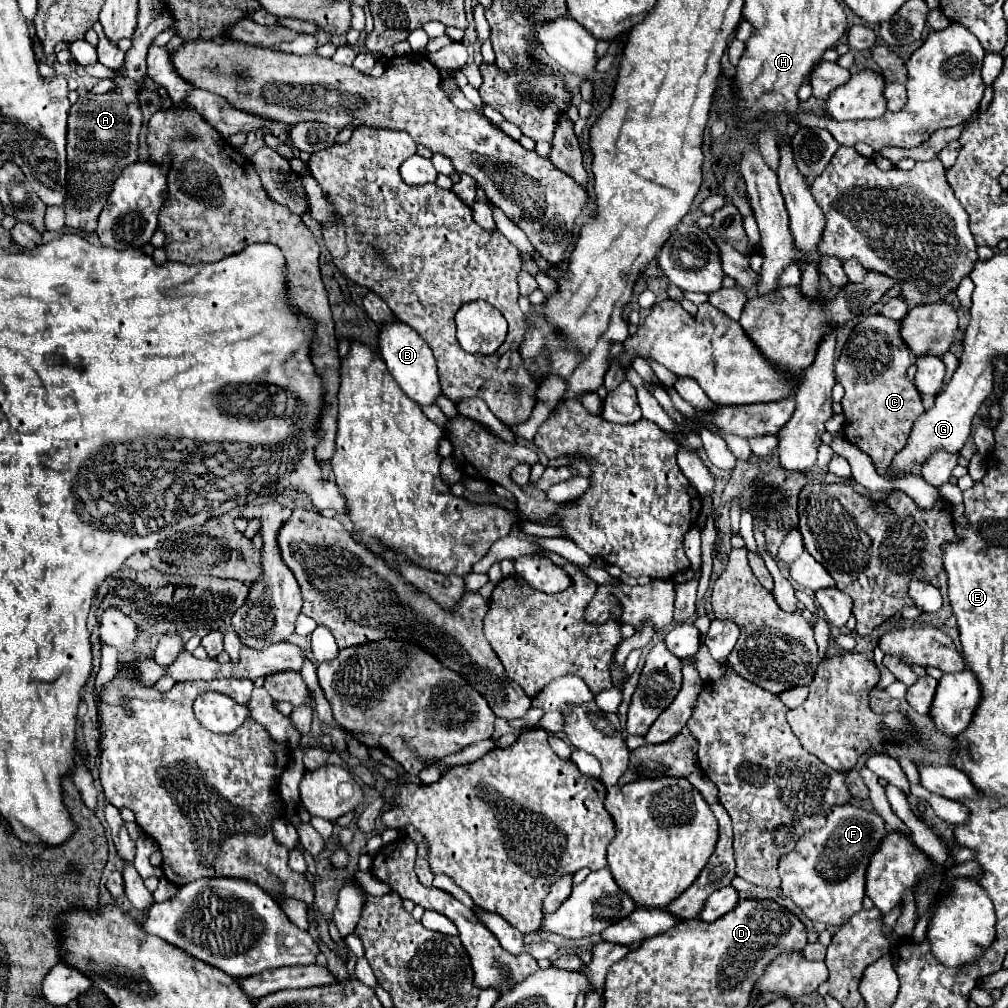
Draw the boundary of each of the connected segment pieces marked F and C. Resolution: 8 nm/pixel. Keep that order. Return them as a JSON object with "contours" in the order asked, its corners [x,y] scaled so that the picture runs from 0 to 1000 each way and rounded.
{"contours":[[[[843,796],[825,800],[819,806],[819,819],[798,825],[788,843],[774,851],[776,885],[786,891],[806,915],[833,921],[845,907],[855,903],[859,861],[869,839],[879,829],[879,815],[869,806]]],[[[861,313],[861,315],[853,317],[847,323],[847,327],[845,327],[841,339],[837,341],[835,351],[829,359],[829,367],[827,367],[829,379],[833,379],[837,383],[837,395],[833,399],[835,411],[837,411],[837,423],[835,423],[837,435],[865,454],[869,468],[875,474],[881,474],[881,466],[885,462],[889,448],[893,448],[899,442],[899,437],[903,433],[907,419],[919,409],[915,403],[913,389],[899,373],[899,367],[905,361],[907,361],[905,351],[893,335],[893,319],[877,315],[877,313]]]]}

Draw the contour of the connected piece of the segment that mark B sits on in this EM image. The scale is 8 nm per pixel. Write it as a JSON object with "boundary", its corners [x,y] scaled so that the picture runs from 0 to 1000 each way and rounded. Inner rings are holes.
{"boundary":[[[397,317],[383,319],[375,329],[375,341],[377,341],[377,351],[379,351],[387,371],[391,373],[395,383],[401,387],[401,391],[405,395],[409,395],[411,399],[415,399],[417,403],[431,401],[433,393],[437,391],[437,377],[433,371],[433,357],[429,353],[429,347],[417,335],[417,331],[409,323],[401,321]]]}

